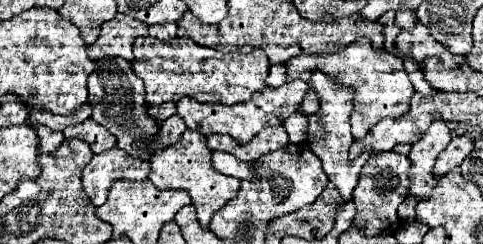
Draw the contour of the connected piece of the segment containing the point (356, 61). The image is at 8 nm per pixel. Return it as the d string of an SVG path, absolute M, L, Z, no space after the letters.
M366 38L348 44L346 48L342 48L336 54L326 54L326 56L324 54L322 56L300 54L300 56L294 56L286 62L286 70L288 70L290 80L300 78L300 80L310 82L310 72L316 68L330 74L336 82L348 84L356 90L354 112L350 116L354 138L366 136L382 118L404 116L410 110L410 98L414 94L414 88L408 80L408 74L402 66L402 60L398 56L386 52L386 50L382 50L382 52L372 50L372 46Z

